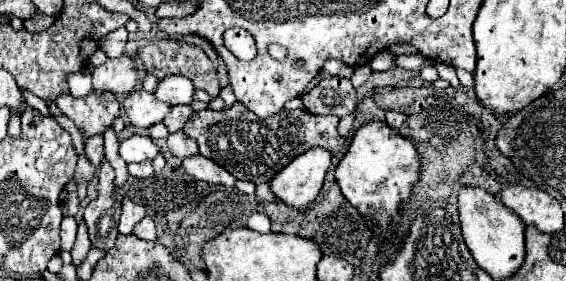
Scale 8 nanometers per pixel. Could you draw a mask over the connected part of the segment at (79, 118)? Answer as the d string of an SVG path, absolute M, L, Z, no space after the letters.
M91 93L83 99L75 99L71 95L61 95L61 97L57 97L55 105L87 137L103 135L121 113L119 101L111 93Z

